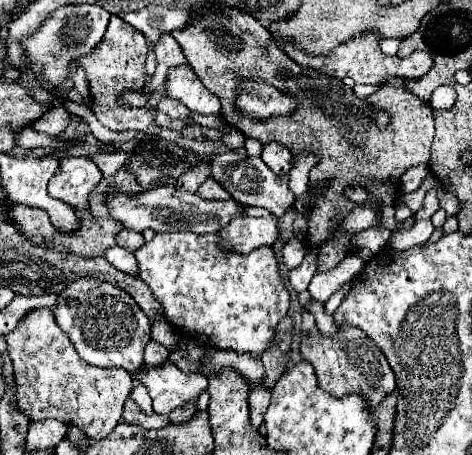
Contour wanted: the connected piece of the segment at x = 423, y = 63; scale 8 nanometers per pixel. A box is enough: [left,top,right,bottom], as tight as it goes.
[281,31,433,85]

